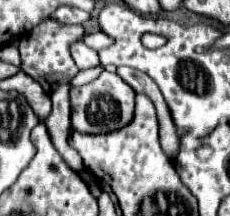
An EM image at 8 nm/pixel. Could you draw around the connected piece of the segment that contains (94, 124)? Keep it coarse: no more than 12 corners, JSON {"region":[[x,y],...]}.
{"region":[[103,70],[71,88],[71,124],[81,134],[127,126],[135,92]]}

